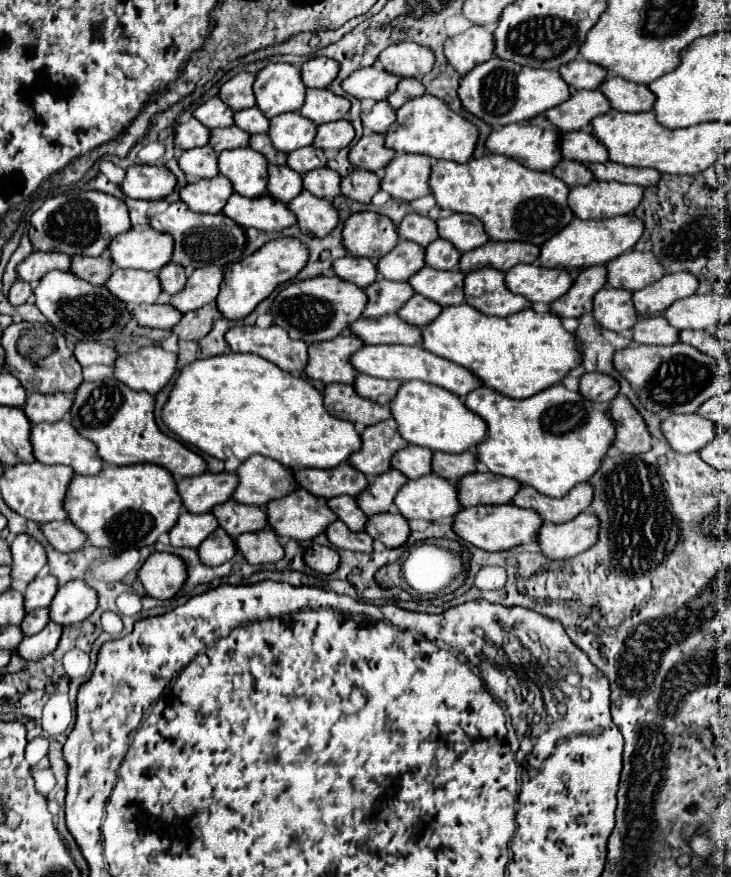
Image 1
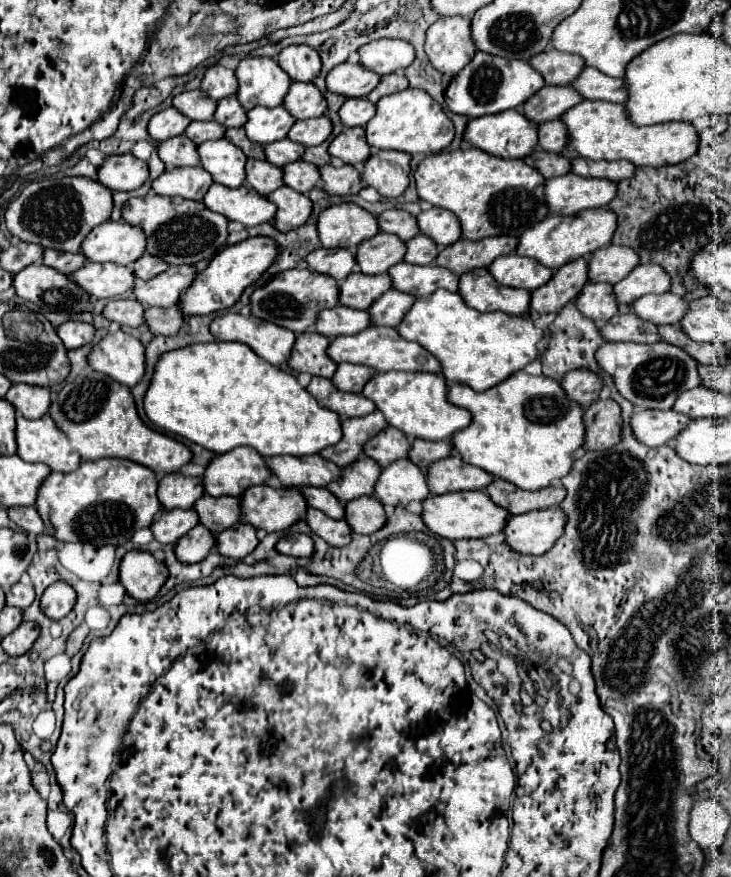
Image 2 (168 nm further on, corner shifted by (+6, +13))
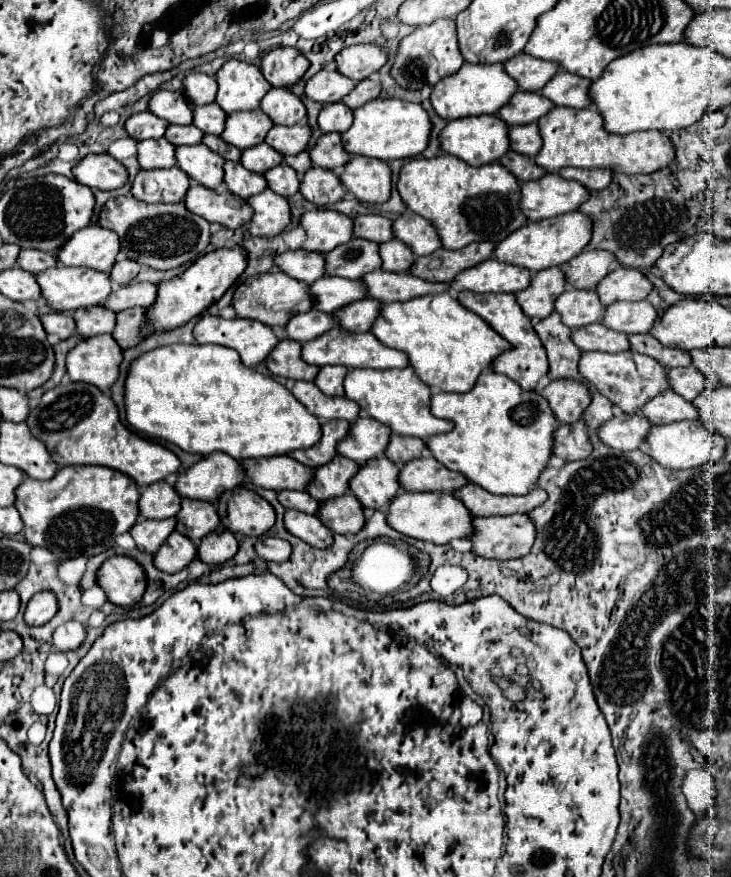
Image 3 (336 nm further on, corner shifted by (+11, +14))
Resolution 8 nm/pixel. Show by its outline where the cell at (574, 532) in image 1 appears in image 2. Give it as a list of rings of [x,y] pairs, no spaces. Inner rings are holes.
[[[550,507],[544,511],[512,515],[506,523],[508,545],[526,555],[546,553],[564,533],[566,513],[560,507]]]

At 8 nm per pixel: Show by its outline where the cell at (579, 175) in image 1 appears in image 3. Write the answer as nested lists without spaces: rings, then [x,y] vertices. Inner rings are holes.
[[[507,152],[505,156],[499,158],[499,164],[505,166],[519,182],[537,180],[537,178],[545,176],[545,172],[541,172],[541,168],[537,168],[537,164],[533,164],[531,158],[521,156],[517,152]]]

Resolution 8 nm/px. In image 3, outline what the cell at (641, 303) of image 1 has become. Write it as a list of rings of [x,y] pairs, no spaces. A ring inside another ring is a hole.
[[[615,268],[601,280],[601,284],[595,286],[595,292],[603,306],[609,306],[619,300],[645,300],[651,290],[651,282],[639,270],[633,268]]]

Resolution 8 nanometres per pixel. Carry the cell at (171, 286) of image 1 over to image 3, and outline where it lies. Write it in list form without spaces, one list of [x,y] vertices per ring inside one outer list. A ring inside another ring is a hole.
[[[119,260],[115,262],[115,266],[111,268],[109,276],[115,284],[129,284],[141,270],[141,264],[131,262],[131,260]]]

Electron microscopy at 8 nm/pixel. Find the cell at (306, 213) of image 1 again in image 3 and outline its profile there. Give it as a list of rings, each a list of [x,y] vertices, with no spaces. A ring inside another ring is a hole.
[[[263,190],[247,200],[253,208],[253,216],[249,222],[251,236],[277,236],[291,220],[289,202],[275,192]]]

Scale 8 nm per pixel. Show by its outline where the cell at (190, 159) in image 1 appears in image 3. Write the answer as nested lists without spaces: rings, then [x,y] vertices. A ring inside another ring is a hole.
[[[165,138],[137,142],[137,162],[139,162],[141,170],[175,166],[173,152],[175,152],[175,146],[169,144]]]

